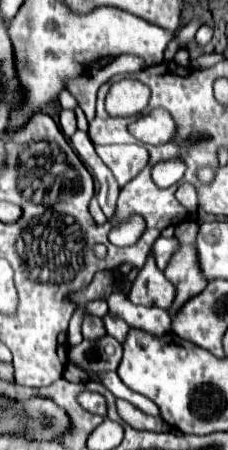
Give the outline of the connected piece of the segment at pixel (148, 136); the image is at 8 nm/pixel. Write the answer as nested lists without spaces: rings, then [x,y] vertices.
[[[154,109],[130,123],[130,133],[144,145],[164,145],[176,137],[176,123],[164,109]]]

